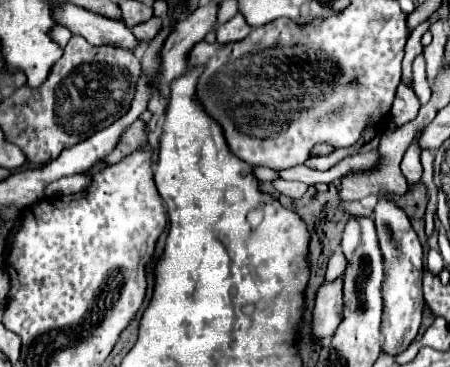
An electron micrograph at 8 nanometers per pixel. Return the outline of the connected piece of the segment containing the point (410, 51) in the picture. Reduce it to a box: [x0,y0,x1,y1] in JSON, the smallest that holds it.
[402,22,429,84]

